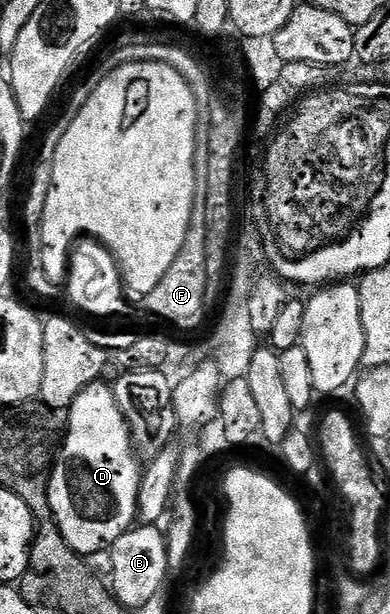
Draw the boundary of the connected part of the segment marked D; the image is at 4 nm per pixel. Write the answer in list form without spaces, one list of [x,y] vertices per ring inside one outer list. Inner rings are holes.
[[[96,382],[85,386],[71,407],[65,412],[65,431],[58,449],[49,482],[49,506],[55,525],[61,530],[65,542],[84,558],[94,552],[106,553],[117,538],[136,523],[139,510],[139,478],[141,461],[131,445],[131,431],[117,406],[114,387],[110,383]]]

